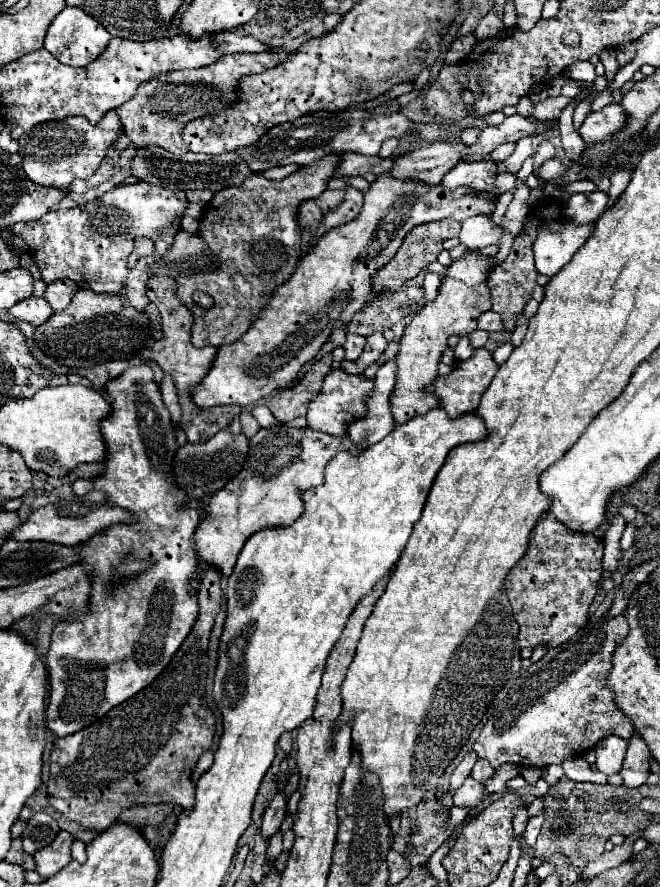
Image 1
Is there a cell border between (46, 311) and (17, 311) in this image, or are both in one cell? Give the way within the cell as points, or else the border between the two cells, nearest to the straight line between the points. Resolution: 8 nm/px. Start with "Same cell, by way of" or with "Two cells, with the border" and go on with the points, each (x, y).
Same cell, by way of (32, 311)

